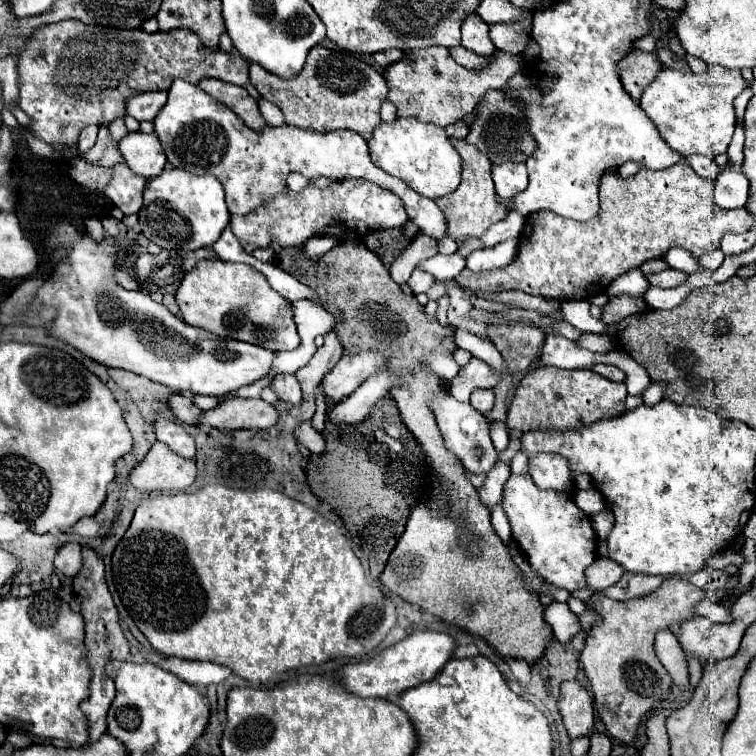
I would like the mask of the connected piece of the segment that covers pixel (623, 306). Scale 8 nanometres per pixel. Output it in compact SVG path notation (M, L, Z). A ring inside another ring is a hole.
M613 297L609 299L609 303L603 307L603 323L613 325L623 321L629 315L641 313L643 311L643 299L635 299L635 297Z

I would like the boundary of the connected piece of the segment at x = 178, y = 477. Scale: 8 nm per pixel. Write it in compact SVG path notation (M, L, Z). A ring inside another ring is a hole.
M157 441L131 471L129 481L141 491L183 491L195 481L195 459L183 459Z

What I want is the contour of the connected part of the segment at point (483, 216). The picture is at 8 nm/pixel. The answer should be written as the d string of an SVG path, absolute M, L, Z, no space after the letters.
M451 139L455 149L459 151L461 159L463 159L463 181L461 185L445 195L445 197L439 197L435 203L439 205L439 209L445 213L445 219L449 223L449 229L447 229L447 235L451 239L457 239L457 237L481 237L483 231L501 221L503 217L507 217L507 207L501 205L495 189L493 189L493 179L491 179L491 161L487 161L487 155L483 155L479 149L475 149L473 145L469 145L467 141L457 141L457 139Z

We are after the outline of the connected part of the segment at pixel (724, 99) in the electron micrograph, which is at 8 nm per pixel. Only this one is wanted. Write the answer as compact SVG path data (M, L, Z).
M717 65L713 66L713 73L710 73L711 70L694 73L663 68L653 83L645 87L639 101L641 109L655 123L667 145L681 157L701 153L713 159L721 153L727 153L731 143L735 131L733 99L747 87L747 81L741 77L739 69Z

